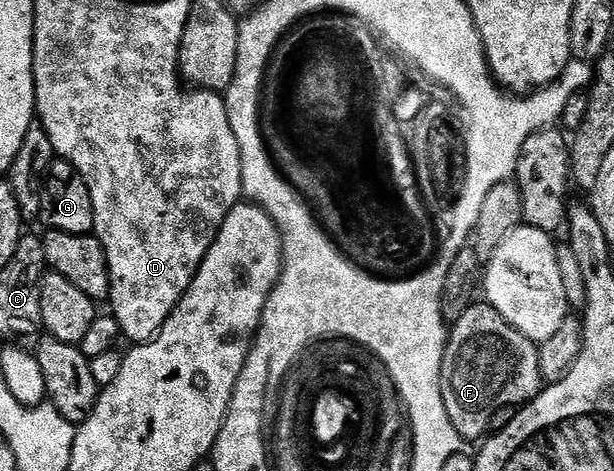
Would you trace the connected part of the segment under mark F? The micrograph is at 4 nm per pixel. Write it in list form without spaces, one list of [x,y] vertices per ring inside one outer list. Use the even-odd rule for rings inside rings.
[[[471,304],[449,329],[442,363],[444,410],[467,442],[481,441],[487,435],[492,414],[505,407],[529,404],[543,387],[538,345],[524,338],[490,304]]]

